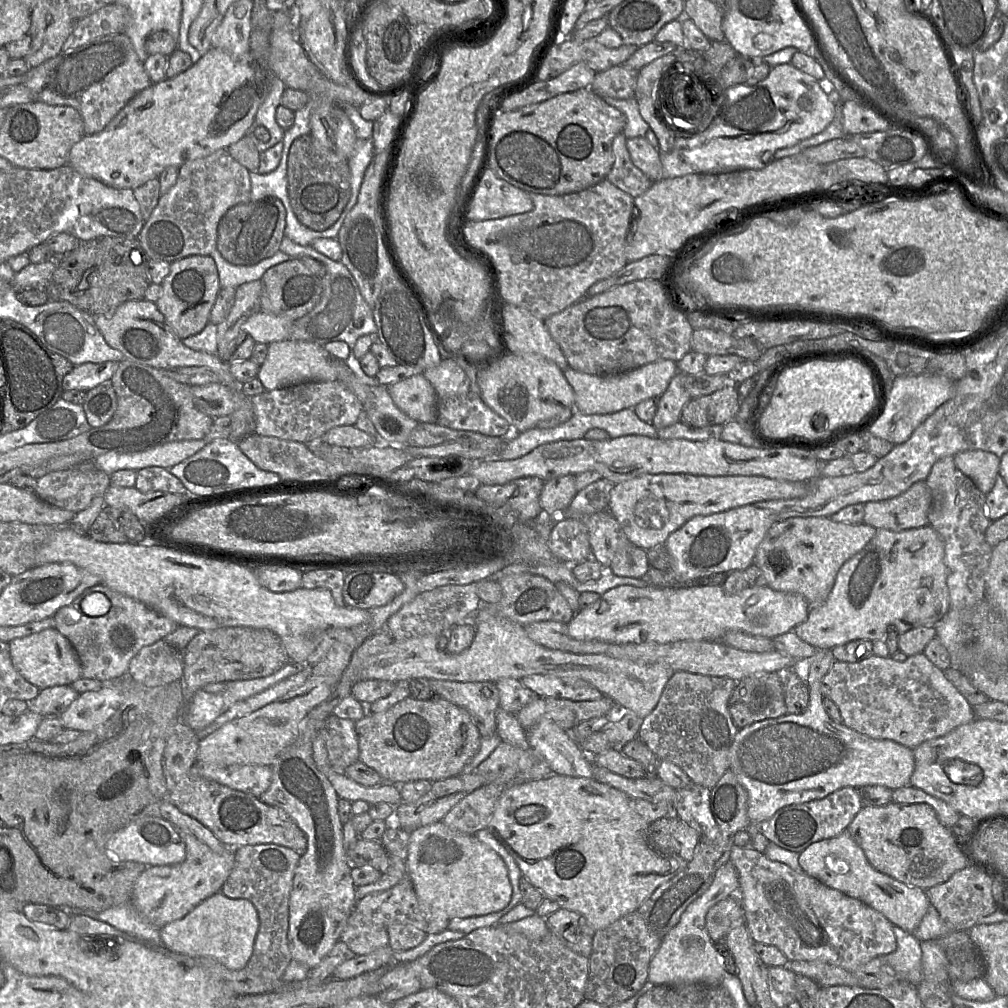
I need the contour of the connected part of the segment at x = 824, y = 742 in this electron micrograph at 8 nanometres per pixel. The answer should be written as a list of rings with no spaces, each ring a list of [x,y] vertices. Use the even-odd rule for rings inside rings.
[[[817,649],[808,660],[807,685],[809,704],[801,714],[787,713],[777,718],[769,718],[754,722],[738,730],[730,747],[730,766],[739,781],[747,790],[747,815],[750,825],[746,828],[751,840],[759,830],[759,825],[771,818],[779,809],[796,803],[804,803],[822,799],[843,787],[861,788],[863,786],[880,785],[896,790],[910,784],[915,768],[913,749],[889,739],[873,739],[859,733],[843,722],[830,718],[823,706],[821,680],[831,668],[835,658],[831,649]]]

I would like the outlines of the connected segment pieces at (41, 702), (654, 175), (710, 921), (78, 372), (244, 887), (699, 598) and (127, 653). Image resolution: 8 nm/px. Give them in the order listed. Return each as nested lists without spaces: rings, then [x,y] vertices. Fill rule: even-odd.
[[[71,685],[52,686],[40,690],[38,696],[29,701],[29,710],[44,717],[59,716],[79,696]]]
[[[645,137],[627,139],[627,149],[634,165],[652,181],[663,179],[663,166],[660,151],[654,148]]]
[[[735,895],[719,901],[706,914],[706,929],[713,942],[724,941],[730,929],[740,923],[744,923],[743,907]]]
[[[115,361],[89,362],[74,366],[73,370],[64,376],[62,388],[64,391],[84,390],[87,392],[104,381],[111,380],[117,367],[118,362]]]
[[[275,844],[246,845],[234,849],[234,853],[234,867],[220,892],[228,898],[249,900],[259,916],[259,929],[246,969],[265,979],[282,979],[292,960],[288,942],[289,897],[301,853]]]
[[[620,585],[606,591],[600,595],[600,599],[594,603],[591,607],[580,609],[576,612],[572,620],[567,624],[569,635],[582,641],[604,641],[614,644],[628,644],[628,643],[668,643],[681,640],[707,640],[707,641],[719,641],[721,637],[728,631],[742,631],[755,636],[763,636],[768,638],[774,638],[777,635],[792,631],[796,626],[805,622],[808,618],[809,604],[804,597],[798,594],[780,592],[771,589],[767,585],[765,586],[749,586],[739,592],[738,594],[728,594],[724,591],[722,585],[713,586],[692,586],[684,588],[670,588],[670,587],[656,587],[648,585],[646,587],[635,587],[631,585]]]
[[[102,583],[87,588],[77,596],[71,604],[58,609],[53,615],[53,619],[55,621],[55,628],[69,640],[79,657],[82,678],[97,679],[102,683],[114,682],[118,678],[124,676],[128,671],[131,659],[143,647],[162,640],[178,627],[175,621],[158,613],[142,602],[110,589]],[[91,593],[100,593],[110,601],[110,610],[105,615],[90,617],[82,612],[81,602],[85,596]]]

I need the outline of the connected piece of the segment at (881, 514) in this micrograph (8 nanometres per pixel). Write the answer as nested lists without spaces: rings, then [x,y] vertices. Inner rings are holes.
[[[918,481],[897,497],[867,502],[863,523],[894,532],[928,526],[930,503],[926,481]]]

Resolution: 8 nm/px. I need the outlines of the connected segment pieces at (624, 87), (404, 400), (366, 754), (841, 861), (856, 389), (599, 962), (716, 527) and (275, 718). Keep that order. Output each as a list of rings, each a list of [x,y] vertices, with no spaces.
[[[625,65],[613,66],[595,74],[590,88],[599,96],[628,99],[635,95],[639,70]]]
[[[418,374],[386,385],[396,406],[419,423],[436,423],[437,393],[423,374]]]
[[[411,696],[380,713],[371,713],[355,722],[359,761],[375,770],[383,783],[439,781],[459,775],[478,752],[481,734],[469,713],[436,697],[417,700]]]
[[[848,830],[836,837],[810,844],[800,852],[799,864],[807,875],[849,897],[862,901],[883,914],[893,925],[911,934],[930,907],[925,890],[917,886],[909,886],[876,870]]]
[[[850,359],[815,360],[788,368],[779,376],[760,426],[770,437],[819,438],[840,425],[861,421],[873,411],[875,404],[872,377],[865,366]]]
[[[638,911],[596,931],[589,957],[585,999],[611,1007],[633,997],[648,981],[649,966],[661,942],[662,938],[647,926]]]
[[[753,504],[711,515],[698,515],[672,532],[664,542],[671,556],[670,570],[677,580],[689,581],[714,573],[728,574],[748,568],[768,530],[777,522],[777,515]]]
[[[312,676],[300,687],[281,698],[240,718],[225,723],[199,741],[198,759],[216,765],[271,766],[278,755],[294,742],[299,724],[317,705],[332,692],[325,677]]]

